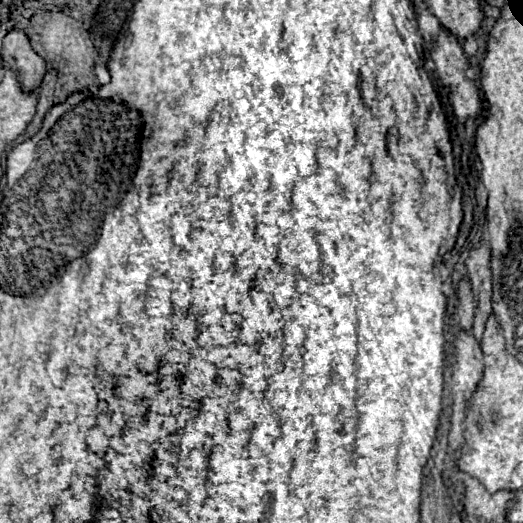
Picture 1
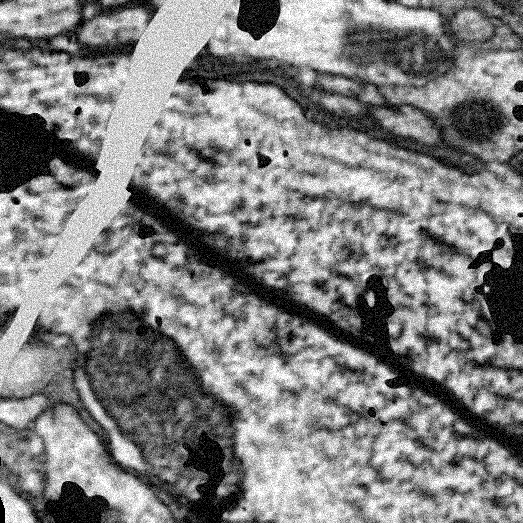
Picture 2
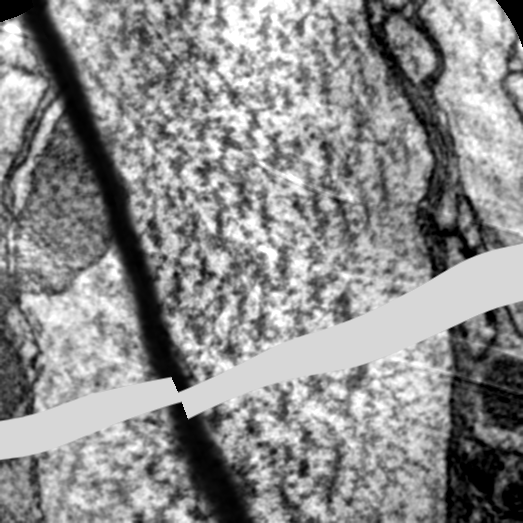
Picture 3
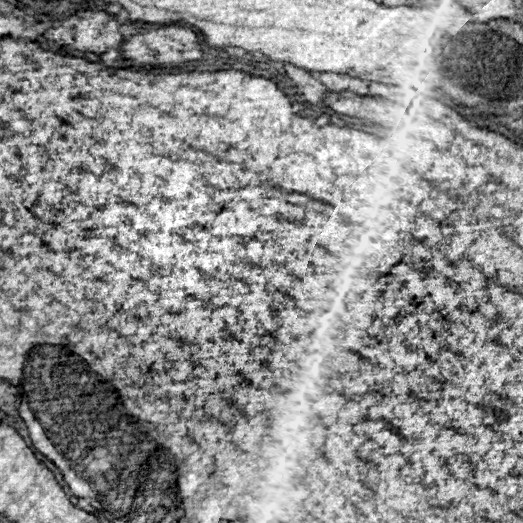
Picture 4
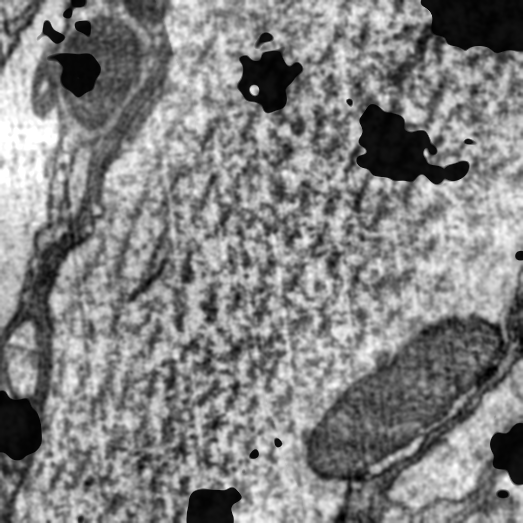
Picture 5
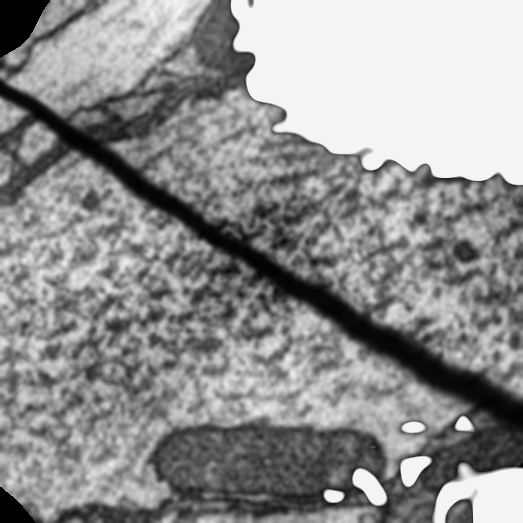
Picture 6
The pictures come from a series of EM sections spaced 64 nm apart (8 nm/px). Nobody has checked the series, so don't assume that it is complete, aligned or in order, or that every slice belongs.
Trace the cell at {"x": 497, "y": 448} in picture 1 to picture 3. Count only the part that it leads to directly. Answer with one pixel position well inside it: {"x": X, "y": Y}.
{"x": 522, "y": 407}

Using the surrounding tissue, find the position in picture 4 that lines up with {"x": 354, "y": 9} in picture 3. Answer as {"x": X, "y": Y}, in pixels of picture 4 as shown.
{"x": 88, "y": 75}

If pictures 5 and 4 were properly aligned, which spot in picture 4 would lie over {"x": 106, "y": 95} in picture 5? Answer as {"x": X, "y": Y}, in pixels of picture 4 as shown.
{"x": 459, "y": 73}

